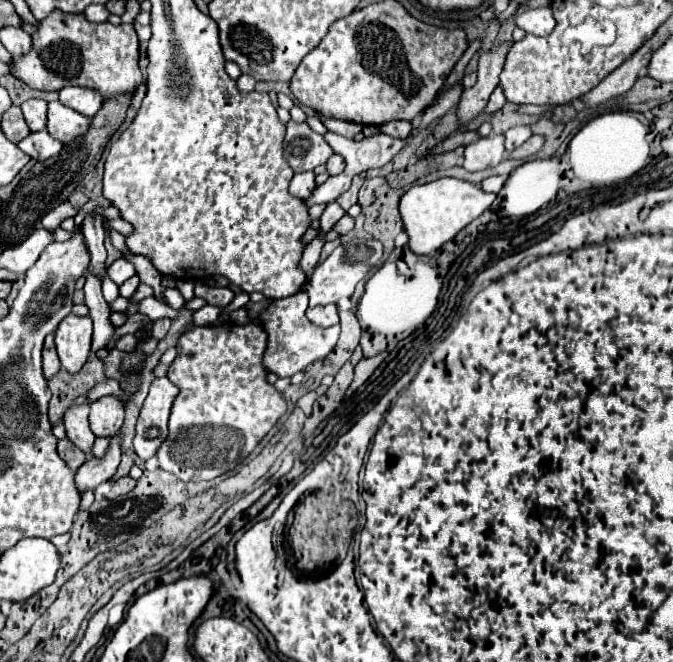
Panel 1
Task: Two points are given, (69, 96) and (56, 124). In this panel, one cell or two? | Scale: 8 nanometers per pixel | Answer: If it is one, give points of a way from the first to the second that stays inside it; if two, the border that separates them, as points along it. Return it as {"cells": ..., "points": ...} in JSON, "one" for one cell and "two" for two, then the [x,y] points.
{"cells":"two","points":[[58,100],[65,107],[69,107],[69,109],[73,109],[73,111],[77,111],[77,113],[90,118]]}

